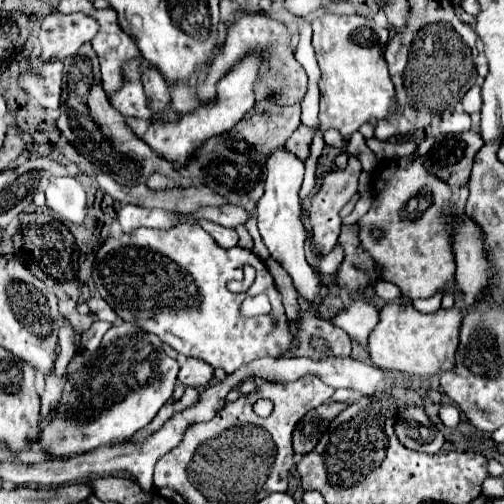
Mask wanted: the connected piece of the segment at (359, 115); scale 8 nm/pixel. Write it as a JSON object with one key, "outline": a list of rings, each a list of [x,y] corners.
{"outline":[[[325,11],[321,17],[313,19],[313,47],[321,69],[321,129],[335,127],[349,137],[369,117],[383,119],[395,109],[395,89],[383,57],[387,39],[389,31],[367,17],[333,15]]]}

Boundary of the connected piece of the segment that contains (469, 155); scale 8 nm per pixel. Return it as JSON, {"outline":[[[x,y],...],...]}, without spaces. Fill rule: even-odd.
{"outline":[[[469,129],[459,135],[427,137],[417,145],[423,165],[451,187],[461,187],[469,179],[475,153],[483,147],[479,129]]]}

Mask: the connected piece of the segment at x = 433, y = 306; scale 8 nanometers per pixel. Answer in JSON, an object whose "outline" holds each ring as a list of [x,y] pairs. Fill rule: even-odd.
{"outline":[[[441,293],[433,295],[431,299],[417,299],[417,301],[413,301],[413,307],[421,313],[433,313],[441,307]]]}

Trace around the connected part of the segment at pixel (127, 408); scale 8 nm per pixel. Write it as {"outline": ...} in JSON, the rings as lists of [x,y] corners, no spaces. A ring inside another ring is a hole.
{"outline":[[[123,321],[113,325],[101,339],[101,347],[93,353],[91,361],[75,377],[69,397],[61,401],[49,423],[41,427],[43,433],[37,447],[65,459],[105,445],[123,445],[147,427],[171,399],[179,371],[179,363],[161,347],[163,343],[155,335],[145,337],[133,323]]]}

